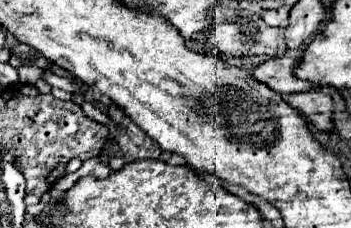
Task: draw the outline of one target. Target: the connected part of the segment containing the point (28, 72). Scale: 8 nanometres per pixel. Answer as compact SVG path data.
M21 67L19 69L19 79L21 83L35 83L37 79L41 79L45 73L45 69L41 67Z

